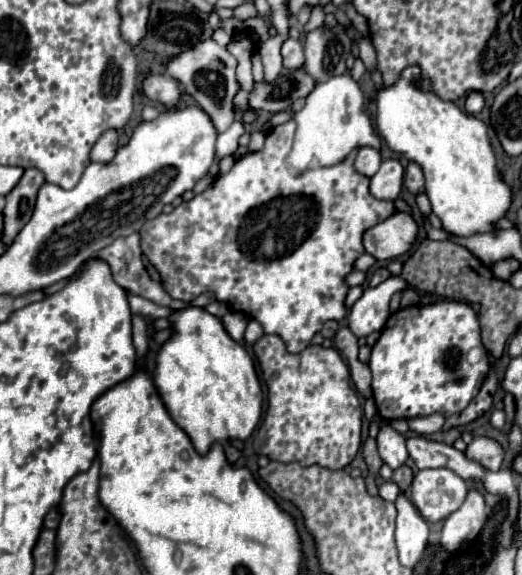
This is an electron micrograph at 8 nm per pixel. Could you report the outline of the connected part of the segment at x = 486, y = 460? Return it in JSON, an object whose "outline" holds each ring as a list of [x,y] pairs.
{"outline":[[[475,437],[467,445],[465,455],[467,455],[467,459],[477,461],[479,465],[483,465],[489,471],[499,471],[501,463],[505,459],[505,453],[503,453],[501,445],[493,439],[489,439],[489,437]]]}

